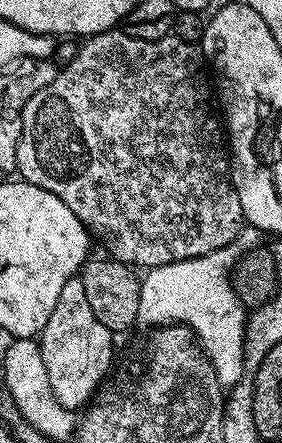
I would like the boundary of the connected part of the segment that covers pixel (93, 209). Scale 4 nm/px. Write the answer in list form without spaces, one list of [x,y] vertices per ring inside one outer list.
[[[122,29],[103,31],[100,35],[90,36],[80,46],[79,52],[62,68],[63,72],[55,80],[48,82],[41,90],[34,92],[31,100],[24,103],[21,112],[23,120],[23,136],[19,142],[17,171],[26,182],[37,185],[65,201],[73,213],[83,222],[92,236],[103,242],[108,256],[118,263],[150,269],[169,265],[171,262],[186,259],[202,259],[214,256],[222,247],[227,247],[245,227],[243,210],[239,195],[235,192],[233,167],[229,162],[229,151],[225,146],[225,127],[215,116],[211,108],[211,79],[203,68],[205,62],[200,48],[194,43],[181,41],[174,33],[157,41],[145,41],[137,37],[129,37]]]

